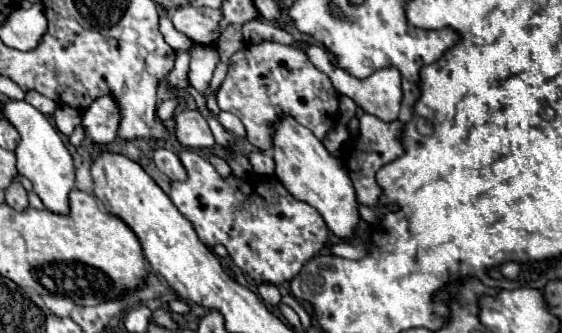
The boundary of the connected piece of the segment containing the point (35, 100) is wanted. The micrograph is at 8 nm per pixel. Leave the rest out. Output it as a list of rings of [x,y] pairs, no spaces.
[[[28,91],[28,93],[26,93],[26,101],[32,103],[42,115],[52,115],[52,113],[56,111],[56,107],[58,107],[52,99],[40,95],[38,91]]]

